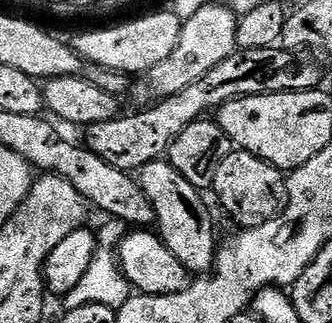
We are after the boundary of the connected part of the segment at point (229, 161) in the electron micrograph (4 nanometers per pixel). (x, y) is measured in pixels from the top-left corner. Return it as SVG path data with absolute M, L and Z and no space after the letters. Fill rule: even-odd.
M234 151L226 155L218 175L214 175L212 189L220 205L244 229L255 229L280 212L286 200L286 177L281 170L258 159L253 153Z

